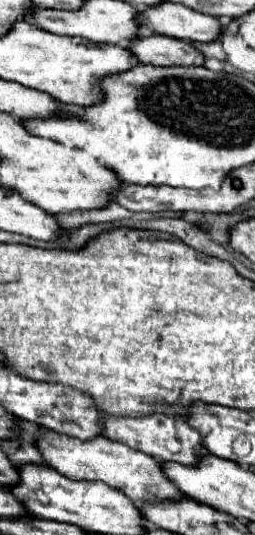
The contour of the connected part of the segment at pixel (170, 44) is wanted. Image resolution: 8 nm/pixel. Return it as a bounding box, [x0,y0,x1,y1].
[130,36,206,66]

